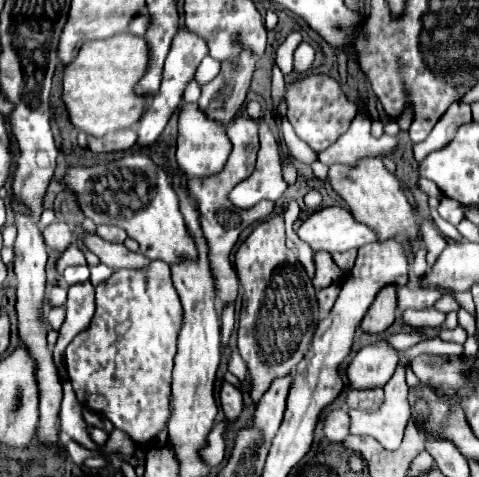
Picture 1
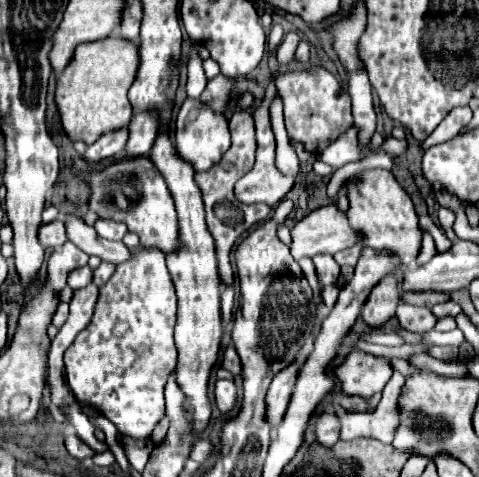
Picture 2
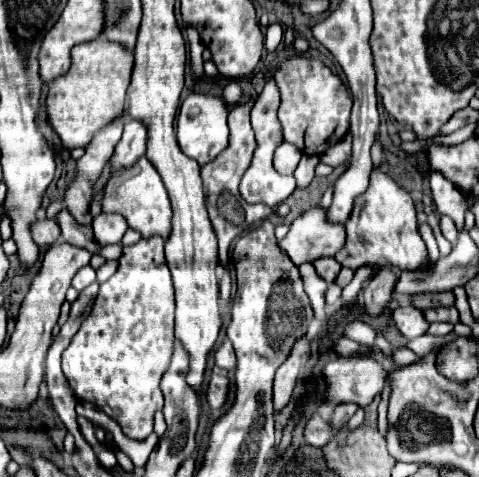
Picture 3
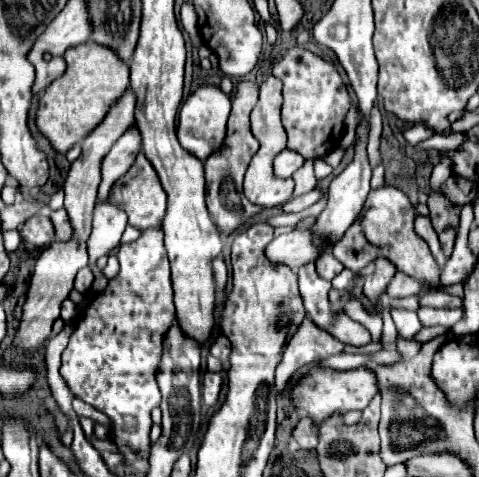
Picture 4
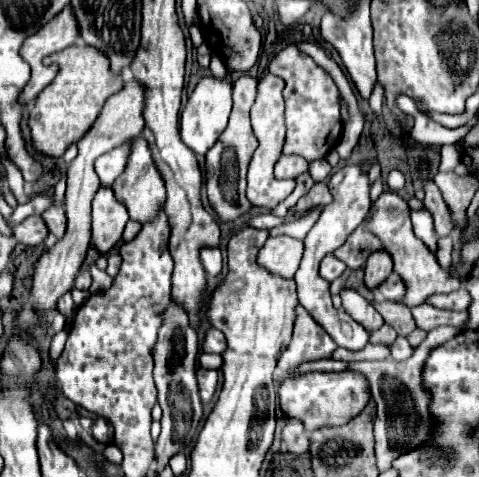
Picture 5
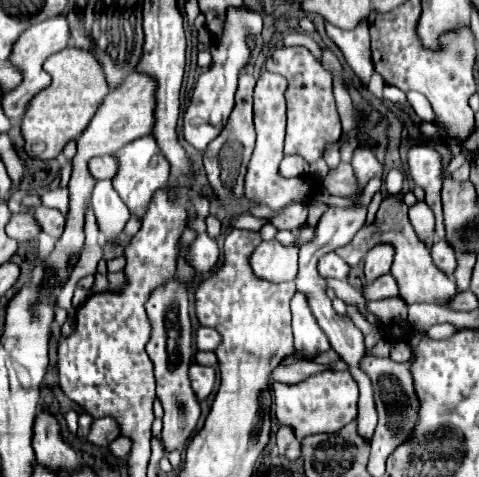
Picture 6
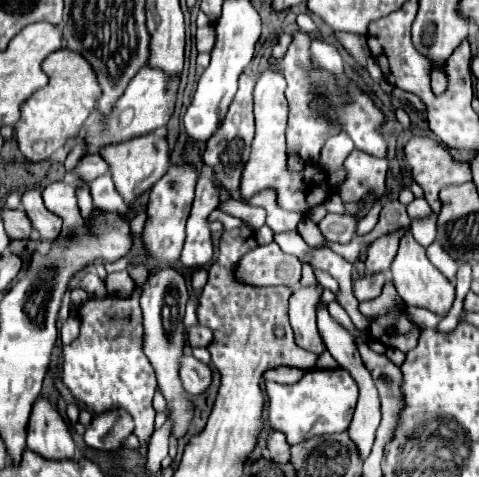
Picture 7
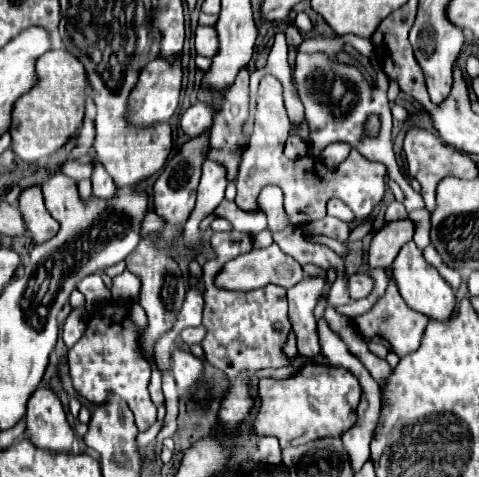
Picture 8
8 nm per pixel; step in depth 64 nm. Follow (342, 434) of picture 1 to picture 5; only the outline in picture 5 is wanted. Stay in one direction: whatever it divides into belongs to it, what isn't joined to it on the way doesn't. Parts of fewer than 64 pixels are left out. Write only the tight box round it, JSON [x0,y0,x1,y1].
[282,420,310,454]

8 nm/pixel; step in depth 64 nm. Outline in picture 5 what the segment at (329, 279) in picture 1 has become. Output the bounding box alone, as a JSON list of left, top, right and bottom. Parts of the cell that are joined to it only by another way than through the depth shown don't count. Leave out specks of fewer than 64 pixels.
[320,254,346,280]

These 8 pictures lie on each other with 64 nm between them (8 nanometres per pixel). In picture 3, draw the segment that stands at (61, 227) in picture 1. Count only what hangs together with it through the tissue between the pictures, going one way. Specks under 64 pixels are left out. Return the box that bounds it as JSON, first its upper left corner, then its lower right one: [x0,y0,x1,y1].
[32,218,60,248]

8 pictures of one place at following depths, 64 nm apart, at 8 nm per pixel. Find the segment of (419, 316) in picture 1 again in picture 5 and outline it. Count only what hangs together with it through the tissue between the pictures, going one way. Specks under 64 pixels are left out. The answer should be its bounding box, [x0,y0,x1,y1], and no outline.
[372,302,416,336]

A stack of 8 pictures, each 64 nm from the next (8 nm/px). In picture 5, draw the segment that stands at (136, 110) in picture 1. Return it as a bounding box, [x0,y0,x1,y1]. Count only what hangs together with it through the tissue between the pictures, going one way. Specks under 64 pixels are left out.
[28,44,122,158]

